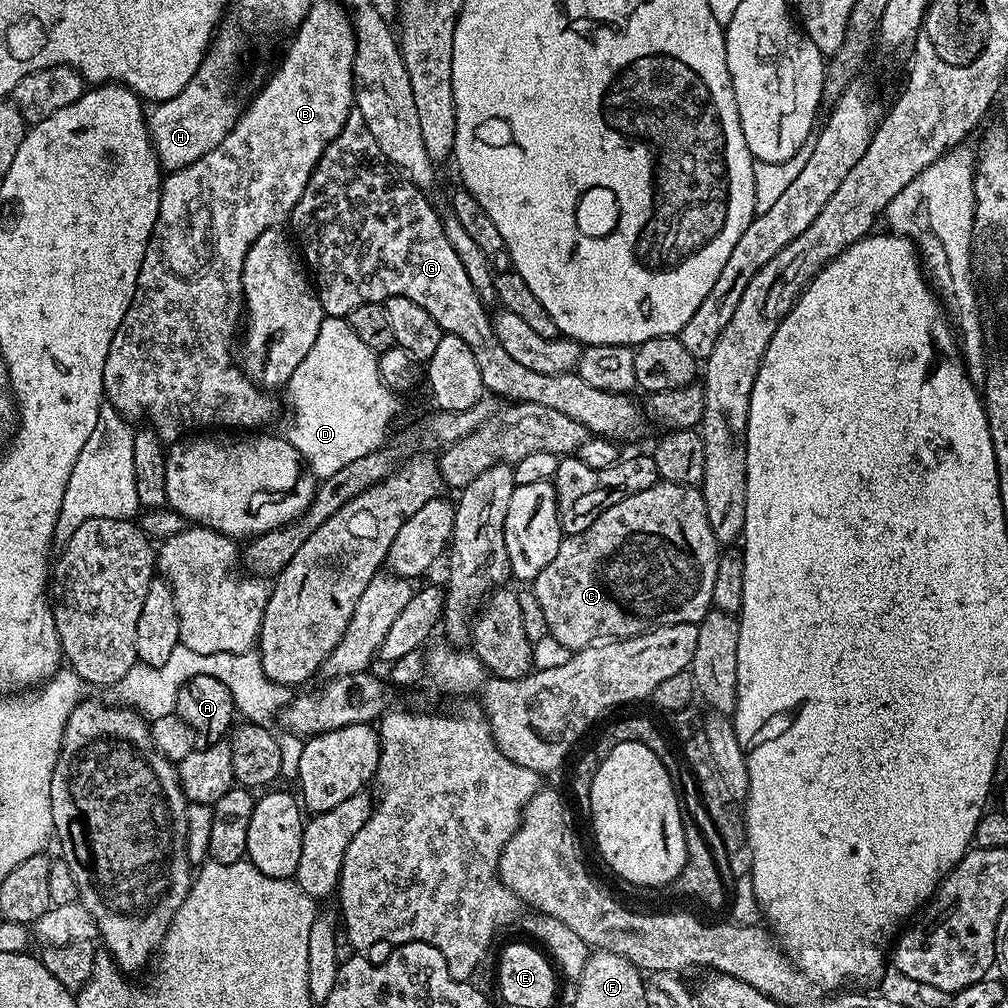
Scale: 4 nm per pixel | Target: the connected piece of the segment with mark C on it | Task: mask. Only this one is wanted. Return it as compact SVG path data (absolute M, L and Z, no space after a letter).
M657 482L654 486L650 486L650 490L638 490L638 494L630 494L626 498L622 498L622 502L614 502L614 506L599 512L590 522L590 526L586 526L586 530L582 530L578 535L565 535L561 539L558 554L554 554L550 566L546 566L546 570L542 570L542 574L538 574L530 591L538 598L538 603L542 605L542 611L546 614L548 635L558 638L558 642L562 642L562 646L579 650L603 641L605 638L637 636L663 624L699 624L712 608L714 574L718 574L721 551L721 545L717 544L714 538L714 530L710 530L710 518L706 518L706 502L702 498L699 487L691 484Z

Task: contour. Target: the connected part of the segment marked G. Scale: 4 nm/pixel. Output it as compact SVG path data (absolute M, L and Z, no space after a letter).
M355 110L350 113L342 126L342 130L334 138L334 142L330 142L326 146L322 158L316 163L316 169L312 171L310 182L306 186L302 198L298 198L298 202L294 206L290 217L290 225L292 224L297 238L300 239L301 245L299 244L299 247L302 249L303 263L307 265L311 275L314 277L316 294L320 297L320 305L322 306L324 315L342 316L346 318L358 306L366 306L367 304L383 305L384 301L395 296L410 298L410 302L418 302L418 306L422 306L422 310L426 310L426 314L430 314L430 318L434 318L434 322L438 322L438 326L445 334L454 338L462 338L462 342L466 342L466 346L470 346L470 351L474 354L474 362L478 362L478 374L482 374L484 387L491 395L497 398L503 398L505 396L505 401L508 402L542 404L550 406L550 410L562 410L562 414L567 414L568 417L574 418L574 422L582 422L582 426L586 426L589 433L596 436L603 436L606 440L623 442L623 440L638 439L644 432L644 416L646 420L646 412L641 405L640 409L631 400L633 397L629 393L607 392L606 390L592 392L592 386L586 388L586 382L582 382L582 378L576 372L550 374L547 376L546 374L538 374L535 370L526 370L526 366L521 366L518 362L514 362L514 358L510 358L510 354L506 354L506 350L502 350L502 342L498 342L496 331L492 328L489 313L484 313L484 308L486 308L485 301L481 300L480 295L474 290L474 282L470 282L470 277L466 275L466 266L462 266L462 261L458 259L458 254L454 254L454 246L450 246L450 238L446 238L441 213L436 213L432 209L431 202L424 196L427 195L421 189L394 171L392 165L389 164L386 158L386 154L382 154L378 142L374 142L374 134L370 134L370 126L366 126L366 118L362 118L362 114Z

